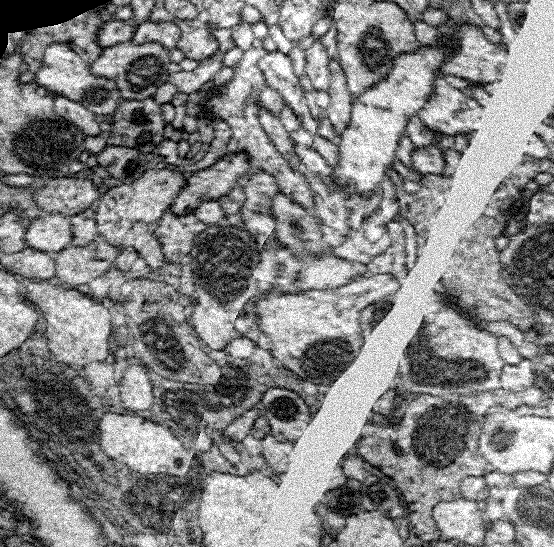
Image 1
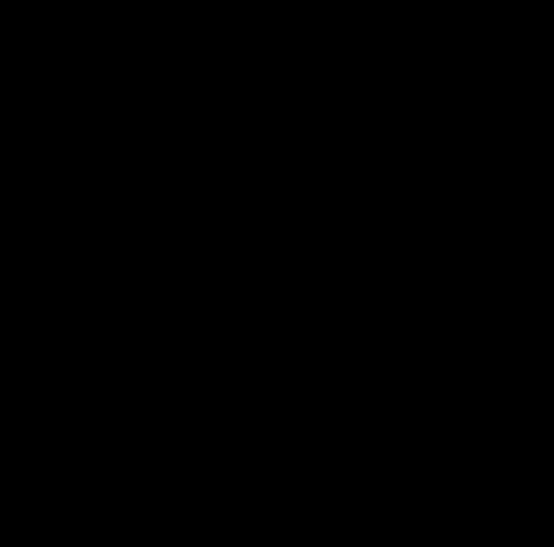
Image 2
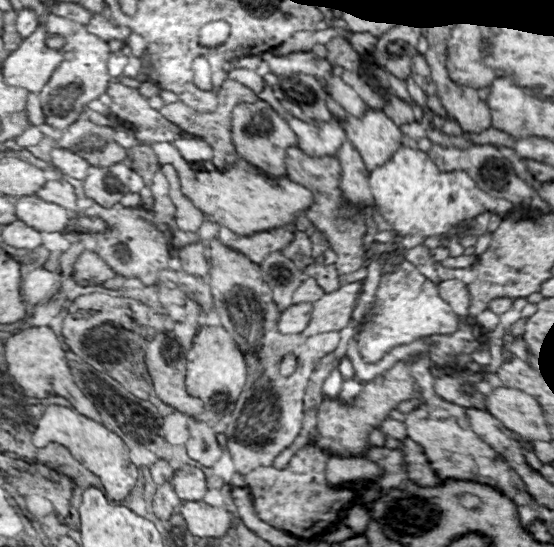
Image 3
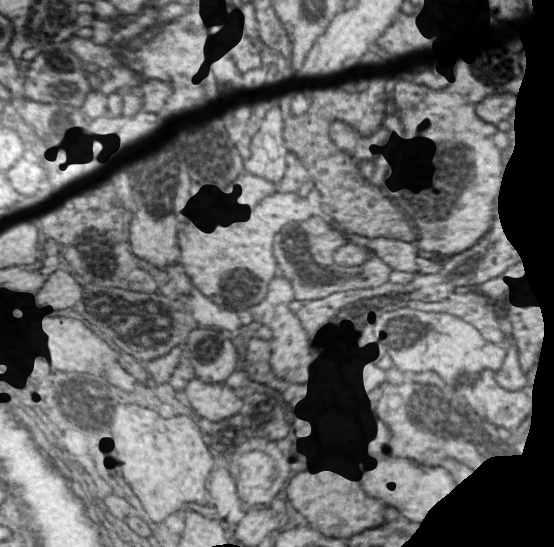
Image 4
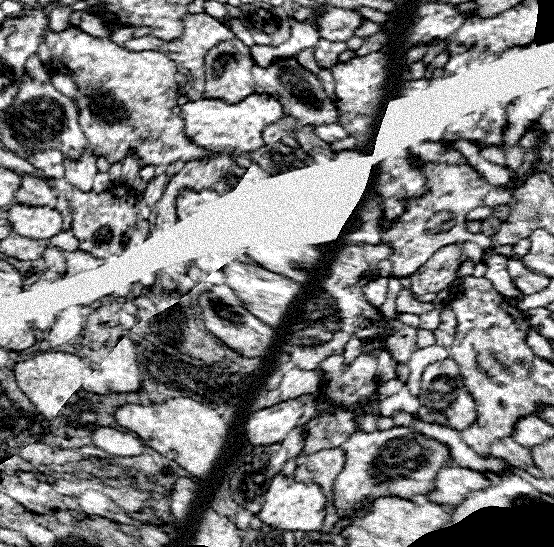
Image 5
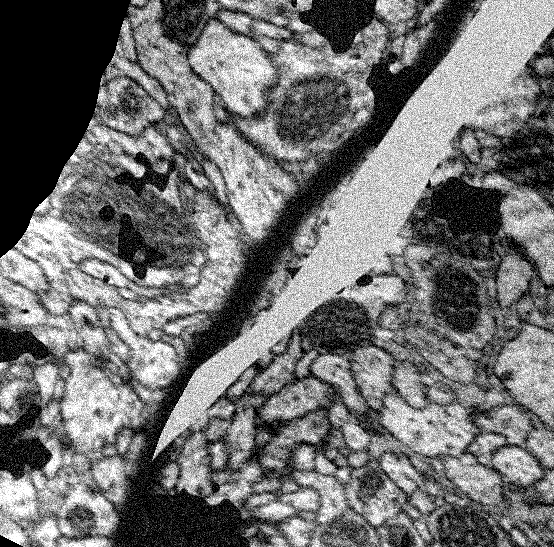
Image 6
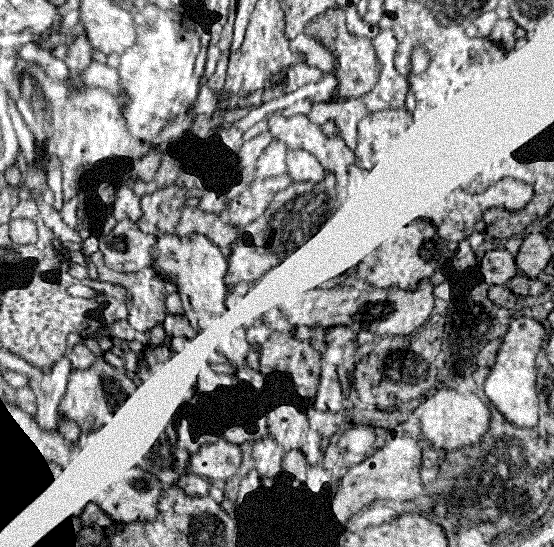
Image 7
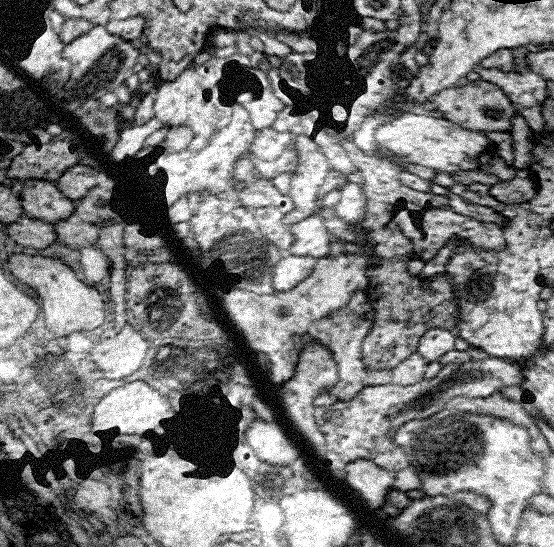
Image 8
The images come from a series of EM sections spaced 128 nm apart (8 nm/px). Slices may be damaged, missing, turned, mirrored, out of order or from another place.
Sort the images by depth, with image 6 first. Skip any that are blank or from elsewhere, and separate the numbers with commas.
6, 1, 4, 8, 7, 3, 5

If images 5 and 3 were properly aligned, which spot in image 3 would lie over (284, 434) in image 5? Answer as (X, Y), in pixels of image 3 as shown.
(226, 541)

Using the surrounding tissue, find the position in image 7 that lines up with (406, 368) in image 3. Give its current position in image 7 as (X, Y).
(319, 17)

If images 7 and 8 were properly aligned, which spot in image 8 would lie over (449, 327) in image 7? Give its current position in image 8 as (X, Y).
(202, 349)

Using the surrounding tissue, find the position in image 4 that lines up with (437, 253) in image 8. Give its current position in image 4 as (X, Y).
(380, 178)

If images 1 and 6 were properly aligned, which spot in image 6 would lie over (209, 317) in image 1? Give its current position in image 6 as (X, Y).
(385, 288)

